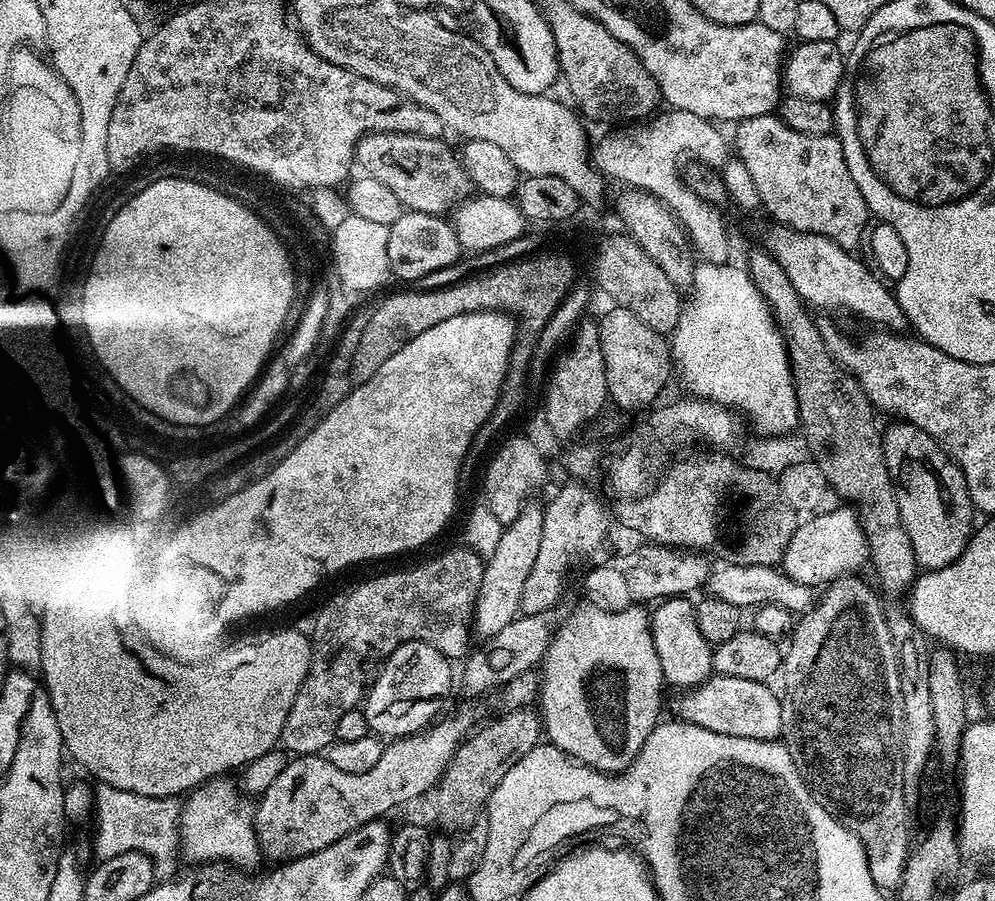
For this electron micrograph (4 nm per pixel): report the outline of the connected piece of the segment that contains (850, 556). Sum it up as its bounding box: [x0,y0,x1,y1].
[780,505,869,588]

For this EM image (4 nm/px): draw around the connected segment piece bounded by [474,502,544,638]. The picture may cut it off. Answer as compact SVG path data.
M536 502L525 504L514 522L510 522L501 534L498 546L487 556L482 574L482 586L476 599L476 614L474 617L474 632L477 637L491 638L510 626L510 622L521 615L522 586L529 577L530 570L538 555L542 541L544 508Z

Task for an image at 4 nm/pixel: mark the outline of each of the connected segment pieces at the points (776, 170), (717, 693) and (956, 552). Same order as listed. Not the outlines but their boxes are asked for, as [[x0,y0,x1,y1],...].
[[734,114,870,250],[672,674,782,740],[882,422,974,570]]

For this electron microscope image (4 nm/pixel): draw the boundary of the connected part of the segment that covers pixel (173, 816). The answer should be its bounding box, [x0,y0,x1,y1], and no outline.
[92,783,181,873]

